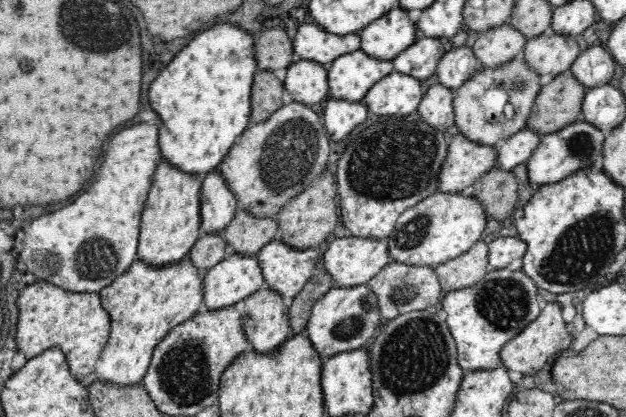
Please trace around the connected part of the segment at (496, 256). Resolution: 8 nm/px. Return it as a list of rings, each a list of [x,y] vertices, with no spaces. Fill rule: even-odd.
[[[518,236],[499,237],[488,244],[488,270],[506,269],[513,260],[521,260],[527,245]]]

